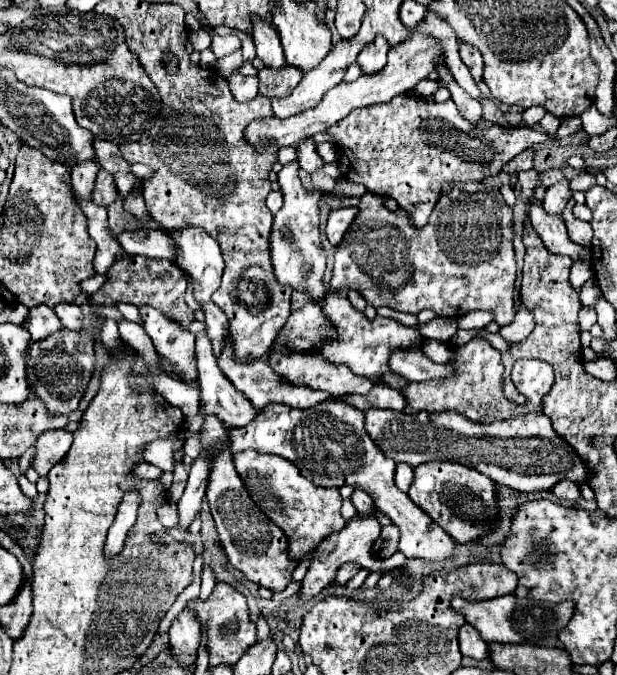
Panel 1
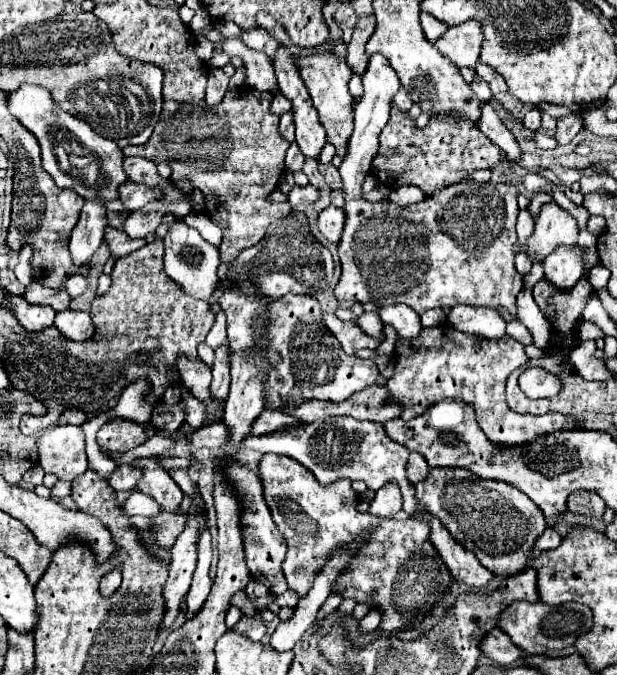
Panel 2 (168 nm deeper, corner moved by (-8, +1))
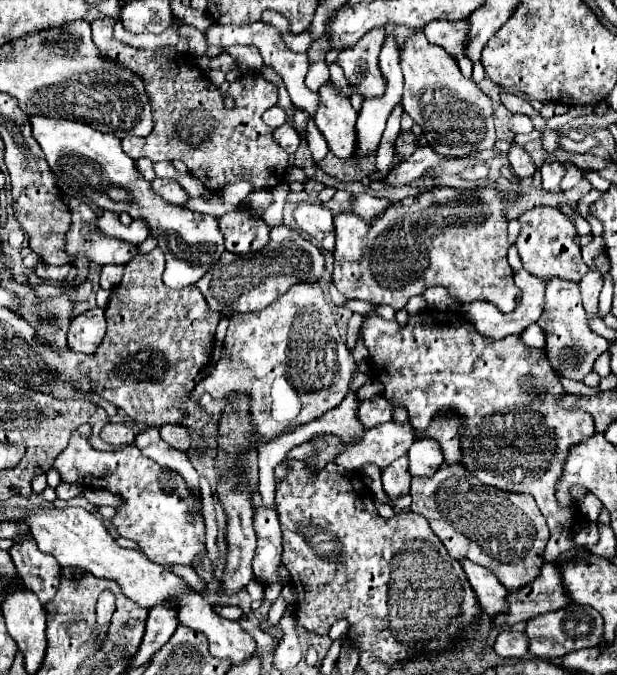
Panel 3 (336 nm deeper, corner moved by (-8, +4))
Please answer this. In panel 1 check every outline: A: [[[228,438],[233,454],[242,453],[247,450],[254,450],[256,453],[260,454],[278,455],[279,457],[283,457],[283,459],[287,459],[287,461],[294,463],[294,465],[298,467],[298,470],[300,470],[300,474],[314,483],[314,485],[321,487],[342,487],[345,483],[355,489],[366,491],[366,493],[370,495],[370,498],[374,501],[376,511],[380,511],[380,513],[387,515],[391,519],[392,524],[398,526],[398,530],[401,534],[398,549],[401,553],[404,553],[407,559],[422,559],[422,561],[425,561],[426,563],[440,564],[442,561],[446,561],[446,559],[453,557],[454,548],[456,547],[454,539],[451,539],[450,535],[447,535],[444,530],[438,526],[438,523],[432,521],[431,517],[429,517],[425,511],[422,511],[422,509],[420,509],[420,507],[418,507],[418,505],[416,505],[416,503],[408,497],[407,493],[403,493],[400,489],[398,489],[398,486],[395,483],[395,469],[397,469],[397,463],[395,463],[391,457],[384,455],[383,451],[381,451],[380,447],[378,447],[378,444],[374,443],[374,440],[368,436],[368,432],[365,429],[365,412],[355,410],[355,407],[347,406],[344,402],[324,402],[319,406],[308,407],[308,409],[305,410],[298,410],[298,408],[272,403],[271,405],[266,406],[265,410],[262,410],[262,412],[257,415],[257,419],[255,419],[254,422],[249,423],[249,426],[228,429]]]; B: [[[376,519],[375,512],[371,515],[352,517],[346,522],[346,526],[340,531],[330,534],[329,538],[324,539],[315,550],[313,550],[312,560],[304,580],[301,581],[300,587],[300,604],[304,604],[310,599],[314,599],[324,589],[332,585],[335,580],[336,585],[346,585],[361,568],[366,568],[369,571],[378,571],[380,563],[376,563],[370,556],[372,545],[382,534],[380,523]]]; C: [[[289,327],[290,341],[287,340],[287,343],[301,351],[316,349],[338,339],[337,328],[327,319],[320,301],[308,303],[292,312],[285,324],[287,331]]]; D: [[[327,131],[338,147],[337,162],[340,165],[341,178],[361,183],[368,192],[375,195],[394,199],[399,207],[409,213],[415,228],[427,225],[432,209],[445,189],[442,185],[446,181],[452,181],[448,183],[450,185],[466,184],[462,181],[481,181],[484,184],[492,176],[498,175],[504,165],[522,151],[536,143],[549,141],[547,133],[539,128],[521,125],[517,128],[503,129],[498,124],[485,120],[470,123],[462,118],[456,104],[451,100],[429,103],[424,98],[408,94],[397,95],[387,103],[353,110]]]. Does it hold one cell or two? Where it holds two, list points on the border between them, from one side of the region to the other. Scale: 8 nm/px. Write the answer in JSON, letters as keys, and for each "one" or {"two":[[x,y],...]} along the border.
{"A":"one","B":{"two":[[360,568],[355,562],[346,561],[337,569],[335,579]]},"C":"one","D":"one"}

